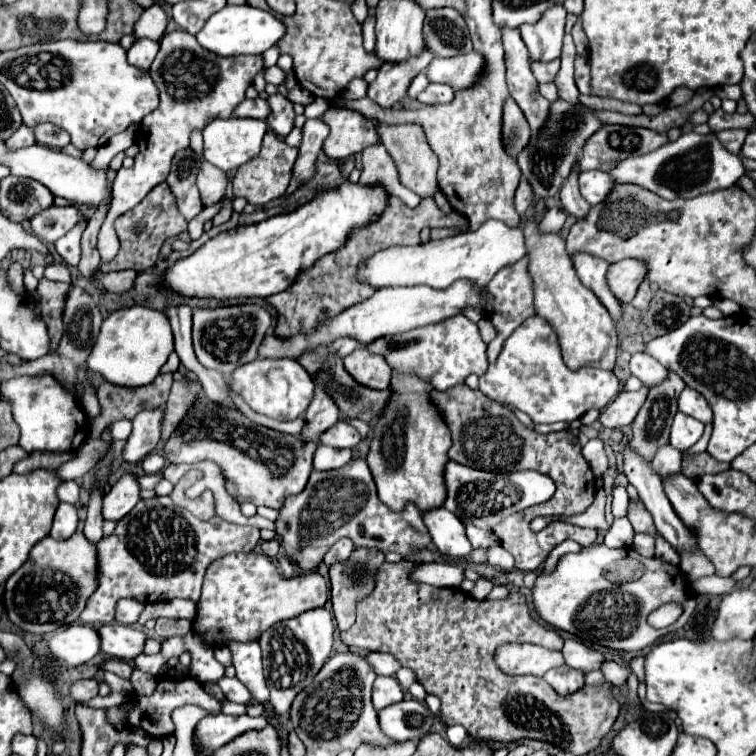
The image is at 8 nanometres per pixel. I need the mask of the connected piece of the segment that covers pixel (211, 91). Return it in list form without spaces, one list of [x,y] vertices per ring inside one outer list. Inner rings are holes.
[[[185,30],[167,32],[159,44],[161,48],[149,68],[149,74],[155,78],[161,92],[161,104],[139,124],[139,154],[135,156],[133,168],[117,172],[117,178],[113,182],[113,206],[109,208],[109,214],[105,218],[105,222],[109,224],[113,224],[119,214],[133,210],[155,184],[167,178],[171,158],[177,150],[189,146],[191,130],[205,128],[219,114],[221,118],[231,116],[235,106],[245,100],[247,86],[251,86],[253,78],[263,68],[261,56],[217,58],[217,54],[201,50],[195,36],[185,34]]]

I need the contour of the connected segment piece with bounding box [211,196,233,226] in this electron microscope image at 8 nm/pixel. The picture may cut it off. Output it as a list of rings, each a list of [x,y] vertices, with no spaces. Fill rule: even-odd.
[[[221,198],[219,200],[219,206],[221,206],[221,210],[219,210],[219,214],[211,220],[213,222],[213,226],[219,226],[219,224],[223,224],[223,222],[227,222],[233,214],[233,208],[232,208],[233,200],[231,198]]]

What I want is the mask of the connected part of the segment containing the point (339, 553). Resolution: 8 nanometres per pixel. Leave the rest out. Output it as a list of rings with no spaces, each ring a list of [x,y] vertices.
[[[341,538],[337,544],[333,544],[331,548],[329,548],[329,552],[325,554],[325,564],[331,564],[331,562],[335,562],[335,560],[345,560],[345,558],[349,558],[349,554],[353,552],[353,540],[349,540],[349,538]]]

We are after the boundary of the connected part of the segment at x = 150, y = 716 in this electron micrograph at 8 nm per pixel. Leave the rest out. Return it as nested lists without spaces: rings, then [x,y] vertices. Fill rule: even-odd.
[[[159,674],[159,680],[157,680],[157,688],[153,694],[145,696],[145,694],[135,694],[131,698],[131,708],[129,710],[123,710],[121,706],[113,706],[113,708],[105,708],[107,712],[107,722],[111,722],[113,726],[117,724],[125,724],[127,728],[135,728],[135,730],[143,730],[145,734],[153,736],[153,738],[167,738],[167,736],[173,736],[175,734],[175,724],[171,720],[171,712],[175,708],[181,708],[181,706],[187,706],[187,704],[193,704],[193,706],[199,706],[203,710],[207,710],[209,714],[221,714],[221,702],[217,698],[213,698],[209,692],[205,692],[203,684],[197,682],[195,678],[191,676],[169,676],[169,674]]]

